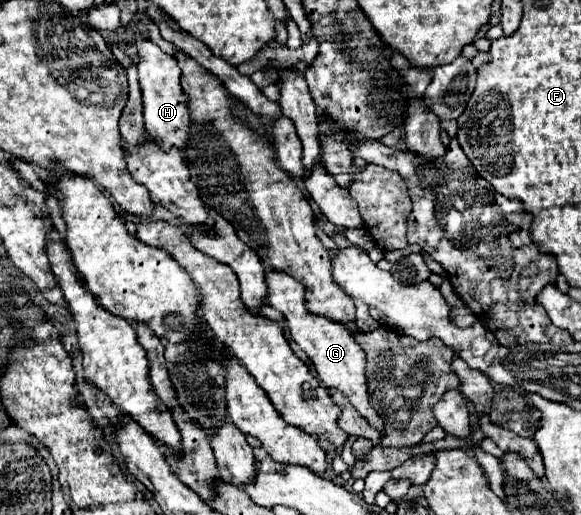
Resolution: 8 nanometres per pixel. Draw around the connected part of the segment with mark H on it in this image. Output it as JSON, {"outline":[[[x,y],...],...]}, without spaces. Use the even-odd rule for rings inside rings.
{"outline":[[[136,33],[136,43],[140,61],[138,61],[138,75],[140,75],[140,87],[144,95],[144,123],[146,131],[150,137],[162,147],[162,151],[170,151],[172,147],[176,149],[186,149],[188,145],[188,133],[190,133],[190,111],[188,111],[188,97],[182,91],[180,85],[180,67],[174,57],[166,55],[158,45],[152,41],[144,41],[142,35]]]}

